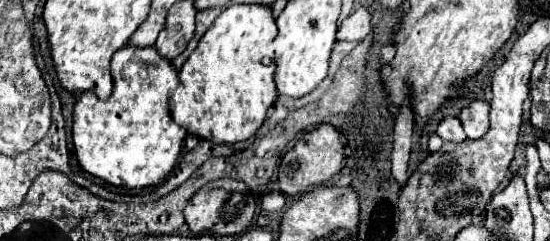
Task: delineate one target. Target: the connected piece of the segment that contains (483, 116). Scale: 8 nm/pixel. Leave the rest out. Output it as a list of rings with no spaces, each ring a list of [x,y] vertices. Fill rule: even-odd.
[[[473,101],[467,109],[459,115],[465,133],[469,139],[479,139],[489,131],[489,103],[485,101]]]

